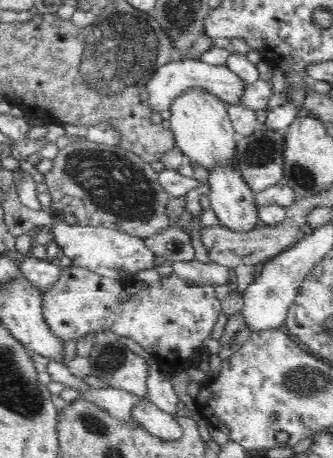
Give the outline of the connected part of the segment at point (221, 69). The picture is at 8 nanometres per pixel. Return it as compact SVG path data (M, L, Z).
M172 60L164 65L158 66L146 84L147 103L152 112L160 114L171 106L171 101L178 97L186 88L198 86L206 88L212 94L218 94L227 104L242 104L246 85L250 83L242 80L240 76L234 73L226 64L210 65L200 60Z

